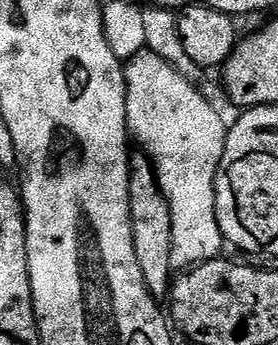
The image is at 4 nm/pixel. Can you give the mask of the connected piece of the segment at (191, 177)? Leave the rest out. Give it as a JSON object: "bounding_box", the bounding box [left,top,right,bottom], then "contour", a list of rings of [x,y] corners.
{"bounding_box":[124,51,228,270],"contour":[[[144,51],[136,54],[131,60],[125,61],[124,71],[126,74],[126,126],[129,135],[136,141],[137,147],[145,152],[150,158],[150,163],[154,166],[154,172],[158,175],[158,185],[164,194],[164,198],[168,202],[168,206],[172,210],[172,269],[189,270],[197,266],[197,264],[207,264],[209,260],[219,259],[223,255],[224,241],[222,231],[220,230],[220,222],[216,222],[216,174],[220,162],[224,158],[224,146],[226,145],[226,134],[228,131],[227,121],[222,121],[222,116],[206,101],[206,96],[201,92],[199,85],[195,81],[185,77],[184,74],[177,71],[173,65],[165,61],[164,58],[158,57],[150,51]]]}

